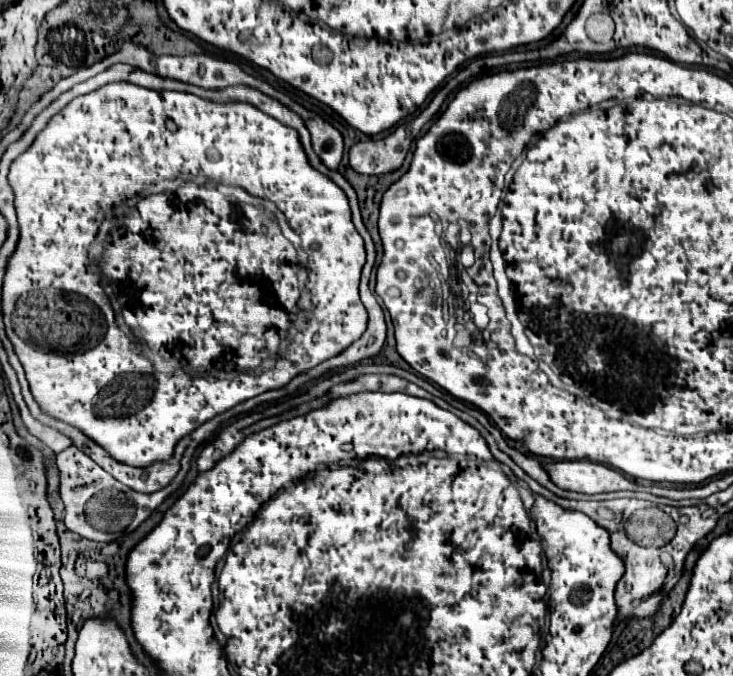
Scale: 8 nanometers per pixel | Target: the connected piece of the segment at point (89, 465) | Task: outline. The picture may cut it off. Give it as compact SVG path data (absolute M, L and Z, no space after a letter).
M188 446L180 461L180 471L177 477L161 491L155 493L137 493L129 489L127 485L121 485L117 479L113 479L107 471L103 471L91 457L81 453L81 449L67 447L57 457L59 477L61 477L61 499L65 505L65 525L73 533L91 539L91 541L115 541L123 533L127 533L133 523L133 531L151 515L151 511L163 503L163 499L171 493L175 493L184 482L185 473L190 470L191 462L195 457L196 449Z

